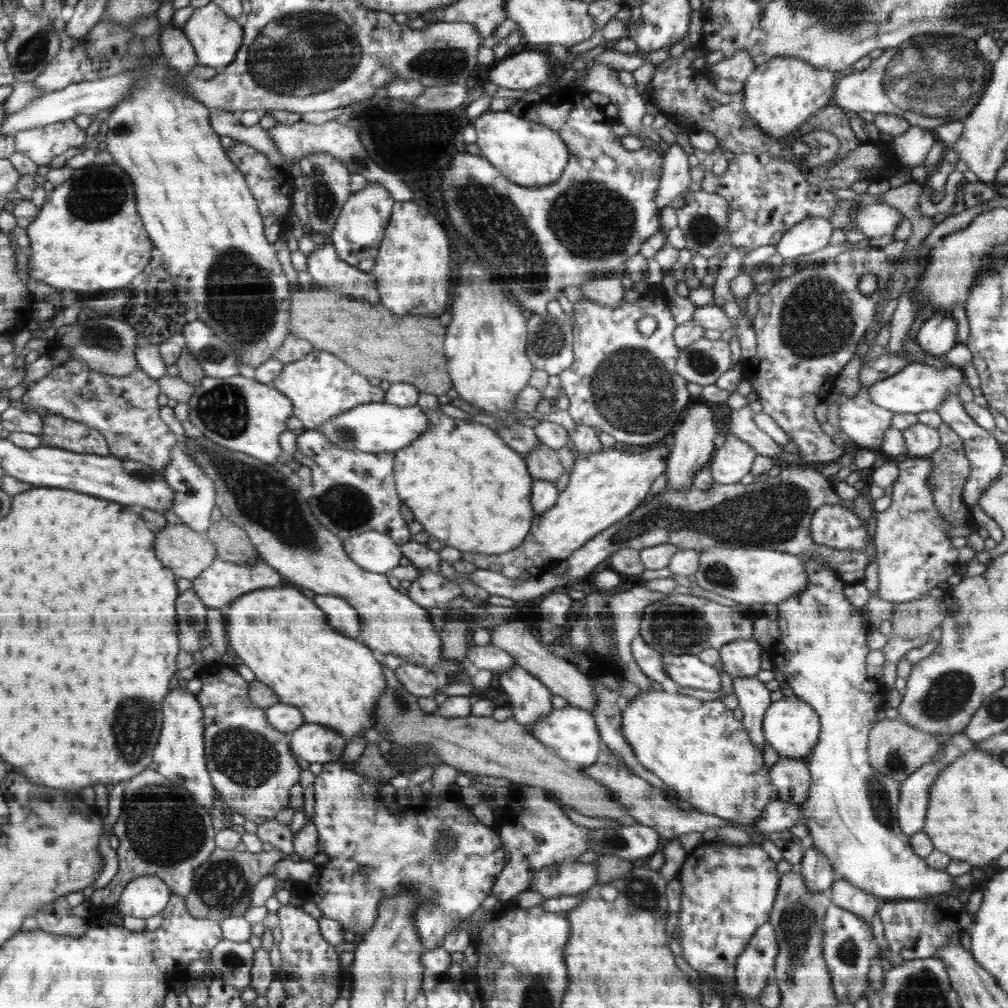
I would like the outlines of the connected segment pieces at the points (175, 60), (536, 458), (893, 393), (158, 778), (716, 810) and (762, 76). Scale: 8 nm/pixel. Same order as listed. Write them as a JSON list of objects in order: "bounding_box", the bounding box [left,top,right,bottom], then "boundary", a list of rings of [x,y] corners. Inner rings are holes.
[{"bounding_box":[159,21,197,74],"boundary":[[[172,21],[162,30],[159,44],[167,64],[177,72],[188,74],[197,65],[197,56],[192,43],[181,28],[172,27]]]},{"bounding_box":[524,442,564,484],"boundary":[[[542,442],[524,458],[530,476],[535,480],[547,480],[556,484],[564,472],[564,467],[558,459],[558,451]]]},{"bounding_box":[868,364,965,415],"boundary":[[[909,364],[900,372],[868,385],[868,392],[874,404],[890,410],[893,414],[918,415],[925,411],[938,411],[940,405],[952,391],[958,391],[965,380],[963,370],[948,367],[944,369],[930,368],[926,364]]]},{"bounding_box":[89,768,217,908],"boundary":[[[150,768],[125,783],[123,801],[113,829],[119,840],[116,850],[118,871],[101,890],[94,890],[89,904],[104,908],[115,906],[127,884],[146,875],[161,877],[173,894],[186,899],[192,890],[194,871],[210,858],[217,847],[214,846],[216,830],[212,828],[210,814],[192,804],[194,798],[188,791]]]},{"bounding_box":[621,691,771,826],"boundary":[[[667,691],[639,692],[621,713],[621,728],[633,748],[634,756],[646,770],[676,791],[677,797],[690,802],[696,810],[753,826],[770,802],[771,780],[764,766],[763,754],[754,746],[743,722],[737,720],[720,699],[702,701],[682,693]]]},{"bounding_box":[743,56,836,138],"boundary":[[[777,56],[748,75],[743,87],[744,108],[750,120],[772,138],[787,138],[813,114],[828,106],[836,90],[836,71],[814,68],[799,58]]]}]

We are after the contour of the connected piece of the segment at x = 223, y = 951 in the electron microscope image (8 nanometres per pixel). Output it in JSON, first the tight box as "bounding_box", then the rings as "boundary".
{"bounding_box":[210,938,254,991],"boundary":[[[222,938],[210,957],[223,981],[242,991],[251,981],[254,953],[248,941],[232,942]]]}

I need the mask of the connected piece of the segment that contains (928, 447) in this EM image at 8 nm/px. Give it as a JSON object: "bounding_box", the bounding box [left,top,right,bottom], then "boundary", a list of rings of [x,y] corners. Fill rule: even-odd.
{"bounding_box":[902,424,940,457],"boundary":[[[914,424],[902,431],[905,453],[908,457],[928,457],[940,446],[937,428],[926,424]]]}

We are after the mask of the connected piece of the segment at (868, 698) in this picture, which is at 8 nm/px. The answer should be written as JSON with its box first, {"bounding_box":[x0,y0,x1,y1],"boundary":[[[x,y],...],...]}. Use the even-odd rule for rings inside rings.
{"bounding_box":[776,556,961,901],"boundary":[[[800,556],[800,562],[804,564],[804,570],[809,574],[809,586],[805,588],[804,592],[796,596],[789,596],[789,598],[777,605],[777,624],[780,629],[778,645],[780,647],[781,657],[777,661],[776,666],[784,673],[788,686],[792,688],[795,696],[810,704],[819,716],[820,721],[821,729],[818,742],[814,747],[814,751],[812,751],[812,755],[810,755],[807,760],[807,766],[811,776],[810,791],[808,799],[801,804],[800,811],[802,812],[802,820],[809,830],[809,835],[812,836],[812,840],[814,840],[812,847],[828,857],[832,865],[832,870],[835,872],[838,879],[847,880],[850,884],[853,884],[852,886],[856,886],[856,888],[860,888],[860,890],[866,891],[868,894],[874,894],[874,896],[881,898],[882,901],[894,899],[923,899],[959,894],[961,889],[954,886],[953,876],[950,876],[945,870],[939,871],[938,869],[930,868],[924,858],[914,854],[909,843],[909,836],[901,832],[898,822],[897,806],[900,800],[900,789],[903,787],[903,784],[900,783],[900,781],[890,778],[890,776],[886,777],[876,773],[876,769],[870,767],[867,750],[869,732],[874,724],[878,722],[876,713],[884,708],[885,691],[887,691],[887,689],[878,682],[877,678],[870,677],[865,667],[865,660],[869,653],[867,638],[870,630],[865,626],[865,622],[860,613],[861,609],[860,607],[852,606],[852,603],[846,598],[846,595],[843,593],[843,588],[846,586],[846,583],[840,580],[832,569],[826,567],[826,561],[822,559],[822,556],[812,556],[812,559],[806,559],[806,556]]]}

